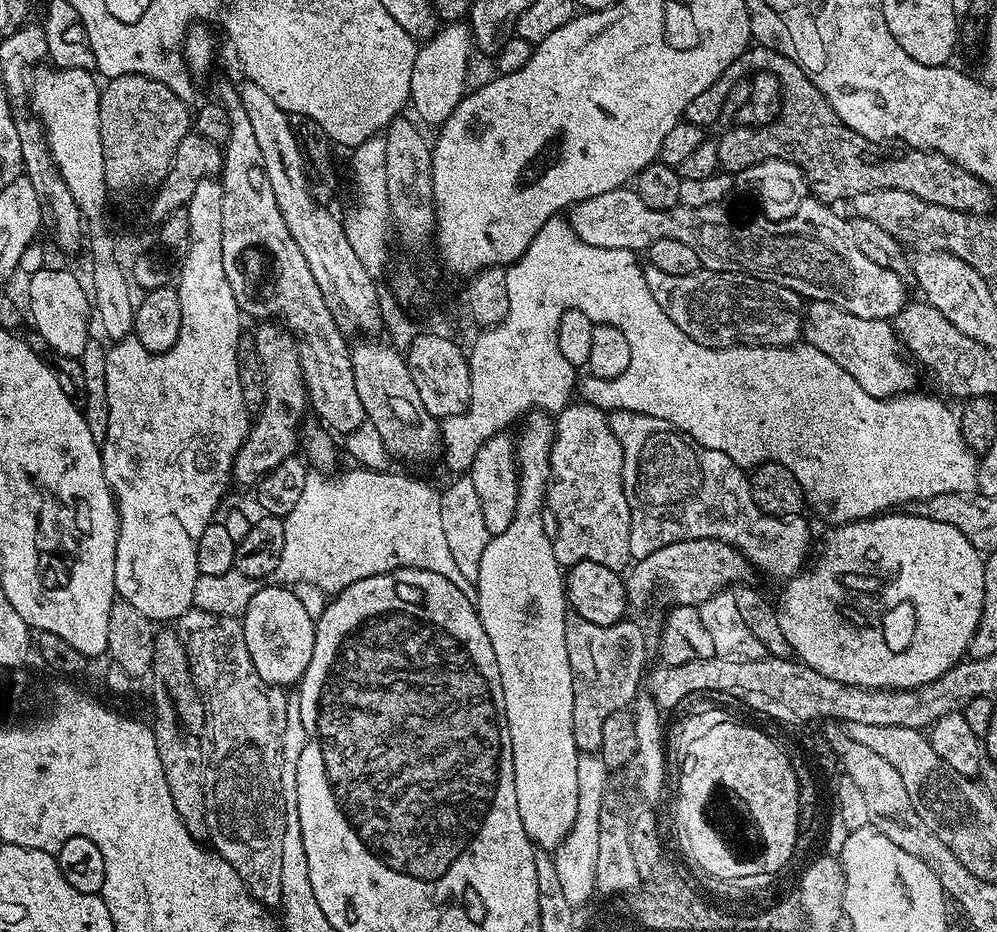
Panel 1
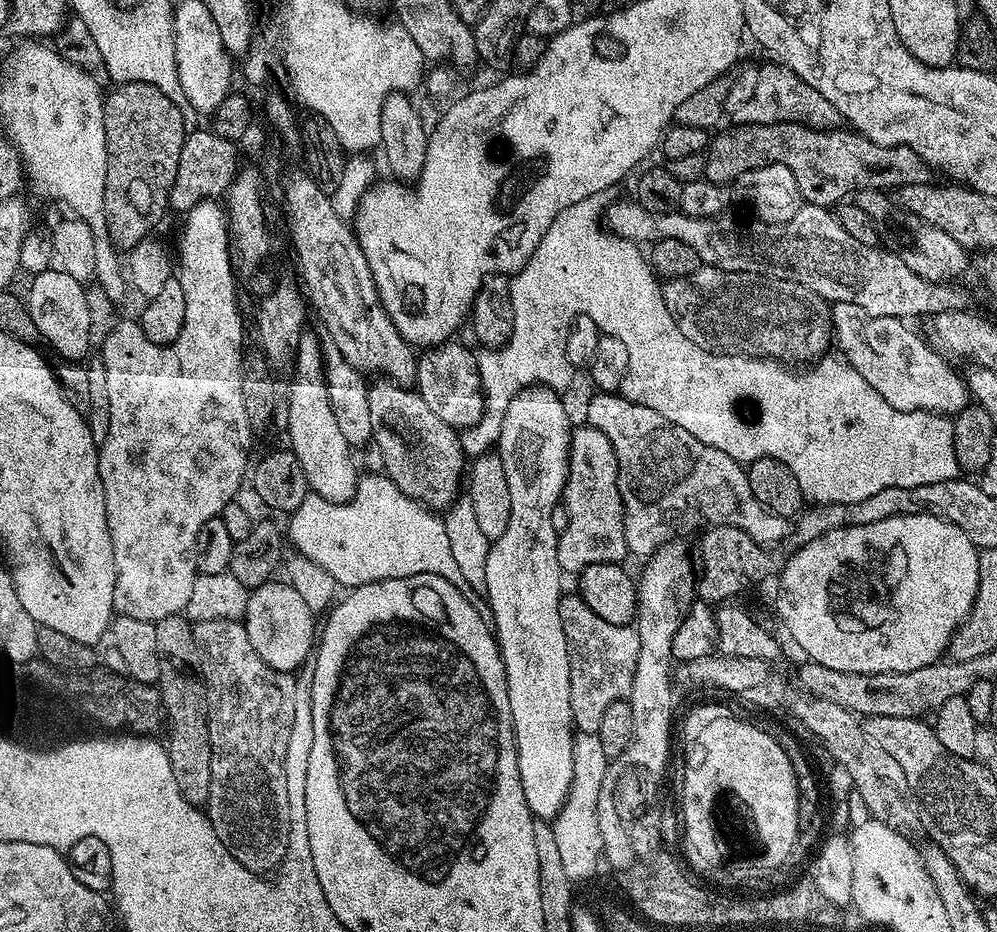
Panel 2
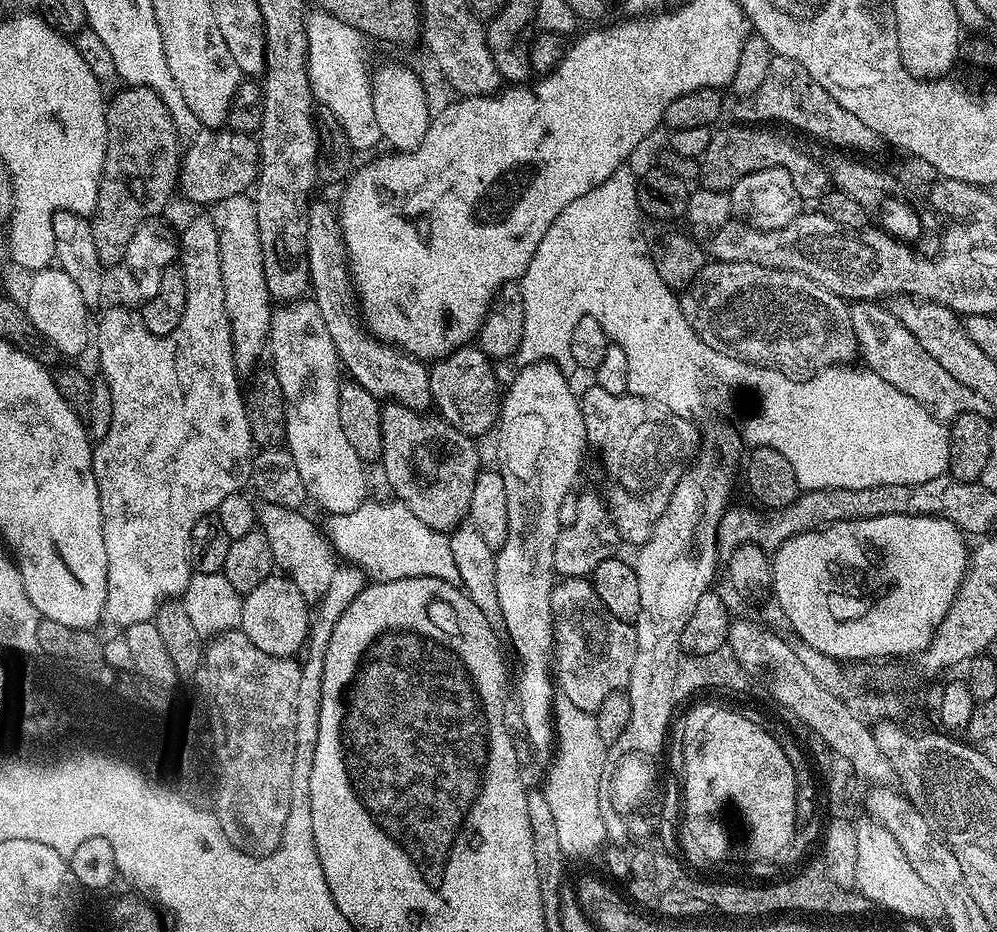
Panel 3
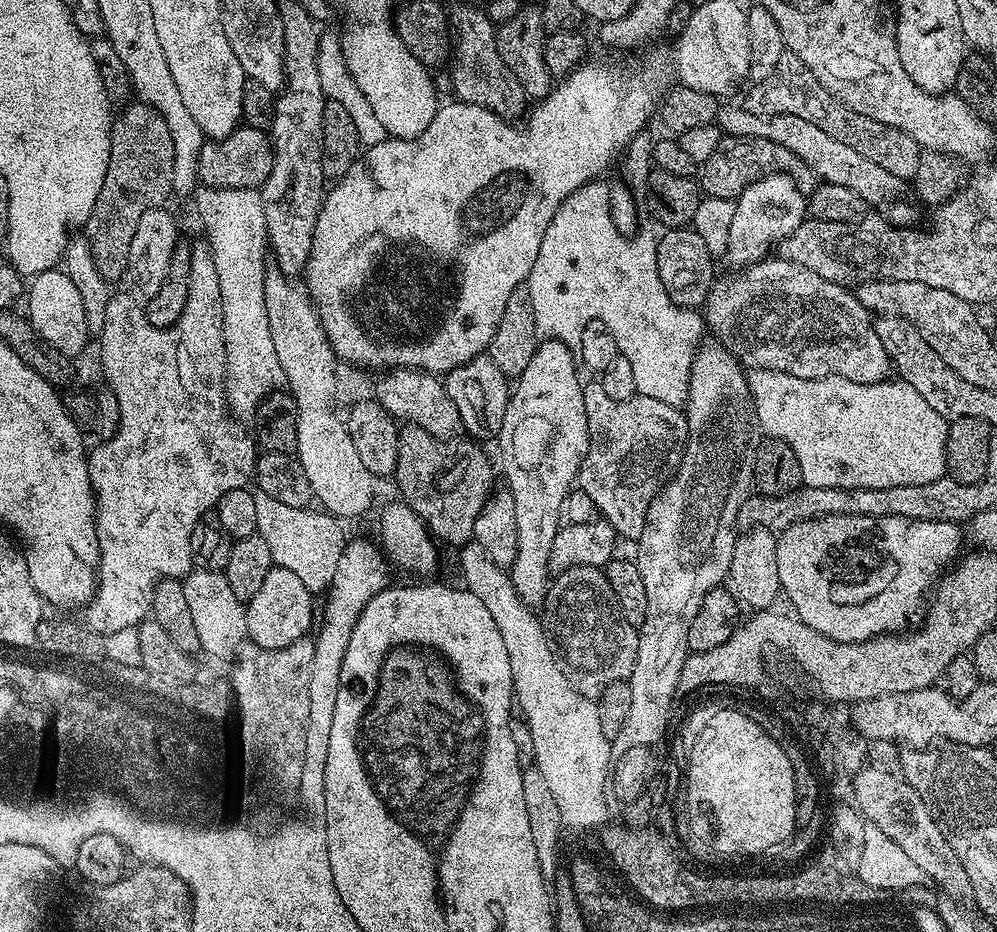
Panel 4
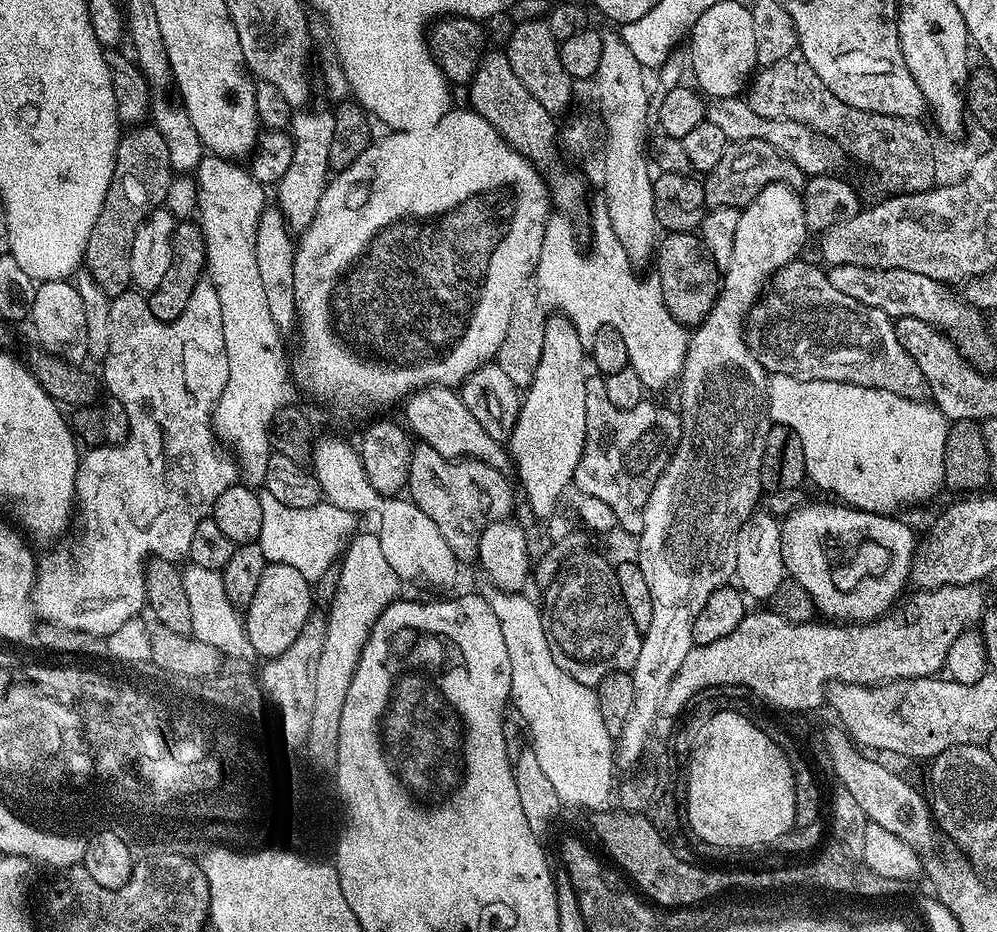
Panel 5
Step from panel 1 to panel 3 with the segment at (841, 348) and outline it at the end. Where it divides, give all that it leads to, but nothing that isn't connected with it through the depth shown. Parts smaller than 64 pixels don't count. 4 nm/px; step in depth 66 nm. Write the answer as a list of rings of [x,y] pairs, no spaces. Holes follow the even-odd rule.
[[[855,301],[850,307],[851,326],[855,332],[857,349],[861,361],[866,362],[865,367],[876,374],[888,384],[894,386],[899,392],[906,393],[914,401],[918,401],[932,415],[939,420],[948,422],[959,417],[962,413],[975,412],[980,404],[979,397],[968,386],[954,378],[948,370],[939,365],[936,358],[931,357],[914,334],[902,326],[900,320],[875,301]]]

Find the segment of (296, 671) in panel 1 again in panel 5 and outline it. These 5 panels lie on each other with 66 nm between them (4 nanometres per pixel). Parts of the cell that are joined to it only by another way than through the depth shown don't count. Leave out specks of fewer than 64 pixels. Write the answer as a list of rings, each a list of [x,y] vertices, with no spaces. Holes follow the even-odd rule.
[[[268,563],[266,570],[262,570],[262,579],[258,581],[258,591],[250,606],[246,609],[246,627],[250,646],[254,646],[256,656],[271,658],[282,654],[282,650],[290,647],[290,642],[298,638],[302,626],[306,626],[308,617],[314,611],[312,605],[313,585],[294,566]]]

